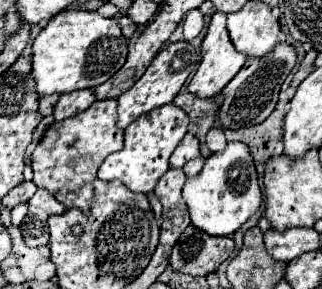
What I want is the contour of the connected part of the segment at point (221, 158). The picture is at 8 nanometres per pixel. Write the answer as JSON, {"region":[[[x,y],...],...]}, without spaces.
{"region":[[[241,141],[227,143],[223,151],[205,159],[201,173],[183,187],[191,223],[209,235],[233,235],[261,205],[261,189],[249,147]]]}

